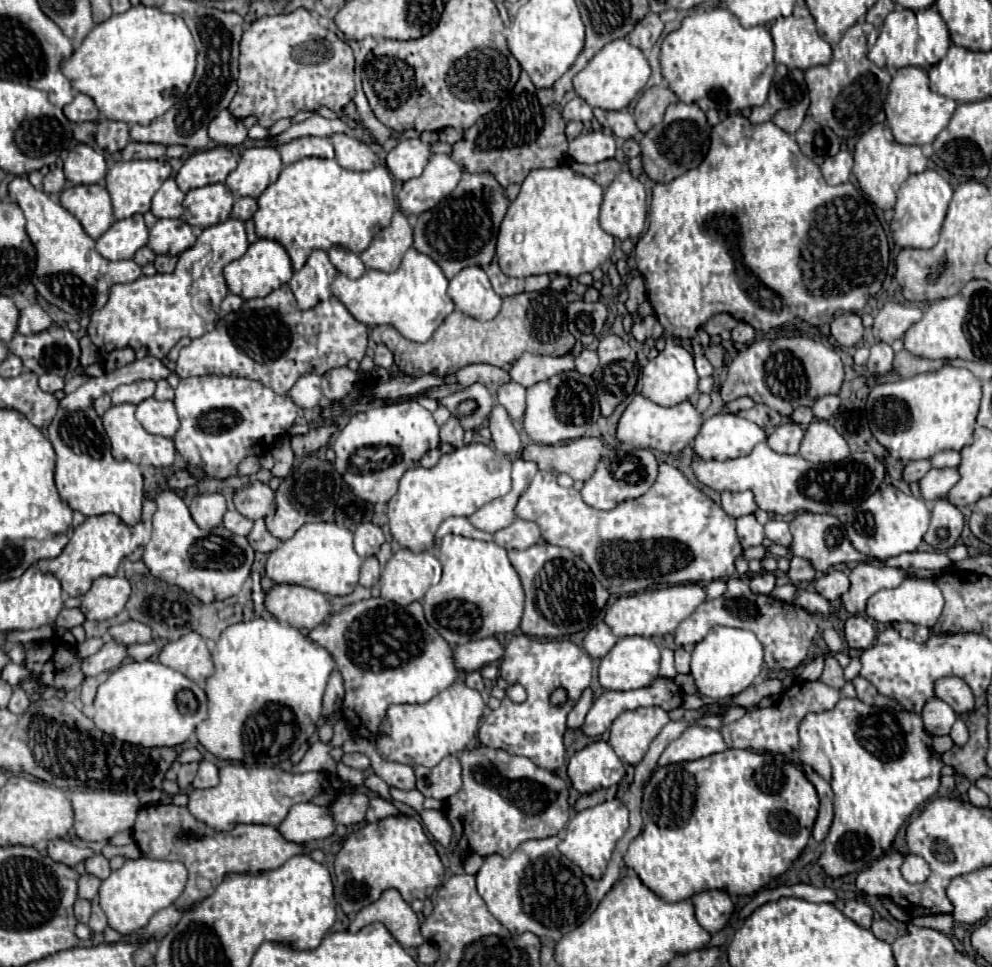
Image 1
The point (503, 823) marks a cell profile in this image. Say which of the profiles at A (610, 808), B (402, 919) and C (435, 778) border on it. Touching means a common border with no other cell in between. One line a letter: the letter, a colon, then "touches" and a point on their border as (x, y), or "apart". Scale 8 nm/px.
A: touches (566, 823)
B: apart
C: touches (461, 768)

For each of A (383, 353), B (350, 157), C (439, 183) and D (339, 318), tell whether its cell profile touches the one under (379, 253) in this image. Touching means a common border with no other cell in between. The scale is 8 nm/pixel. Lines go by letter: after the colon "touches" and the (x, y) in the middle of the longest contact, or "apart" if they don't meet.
A: apart
B: apart
C: touches (403, 212)
D: apart

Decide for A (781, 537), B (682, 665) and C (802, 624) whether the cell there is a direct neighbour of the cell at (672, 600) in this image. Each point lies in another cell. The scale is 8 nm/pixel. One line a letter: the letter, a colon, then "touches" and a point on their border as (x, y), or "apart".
A: apart
B: apart
C: touches (688, 615)

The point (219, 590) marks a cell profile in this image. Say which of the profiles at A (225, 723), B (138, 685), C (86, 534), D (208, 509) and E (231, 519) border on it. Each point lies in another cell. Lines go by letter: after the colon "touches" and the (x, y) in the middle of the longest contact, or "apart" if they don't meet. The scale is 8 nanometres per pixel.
A: apart
B: apart
C: touches (151, 522)
D: touches (197, 524)
E: touches (232, 532)

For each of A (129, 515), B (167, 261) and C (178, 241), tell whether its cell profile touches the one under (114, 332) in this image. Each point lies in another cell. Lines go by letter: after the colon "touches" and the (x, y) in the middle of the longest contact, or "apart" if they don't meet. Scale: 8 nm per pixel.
A: touches (155, 358)
B: touches (172, 271)
C: touches (190, 246)

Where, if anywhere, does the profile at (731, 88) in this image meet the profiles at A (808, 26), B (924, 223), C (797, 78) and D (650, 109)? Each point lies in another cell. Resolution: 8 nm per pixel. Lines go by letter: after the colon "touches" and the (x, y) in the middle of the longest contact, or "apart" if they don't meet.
A: touches (773, 44)
B: apart
C: touches (768, 91)
D: touches (672, 90)

